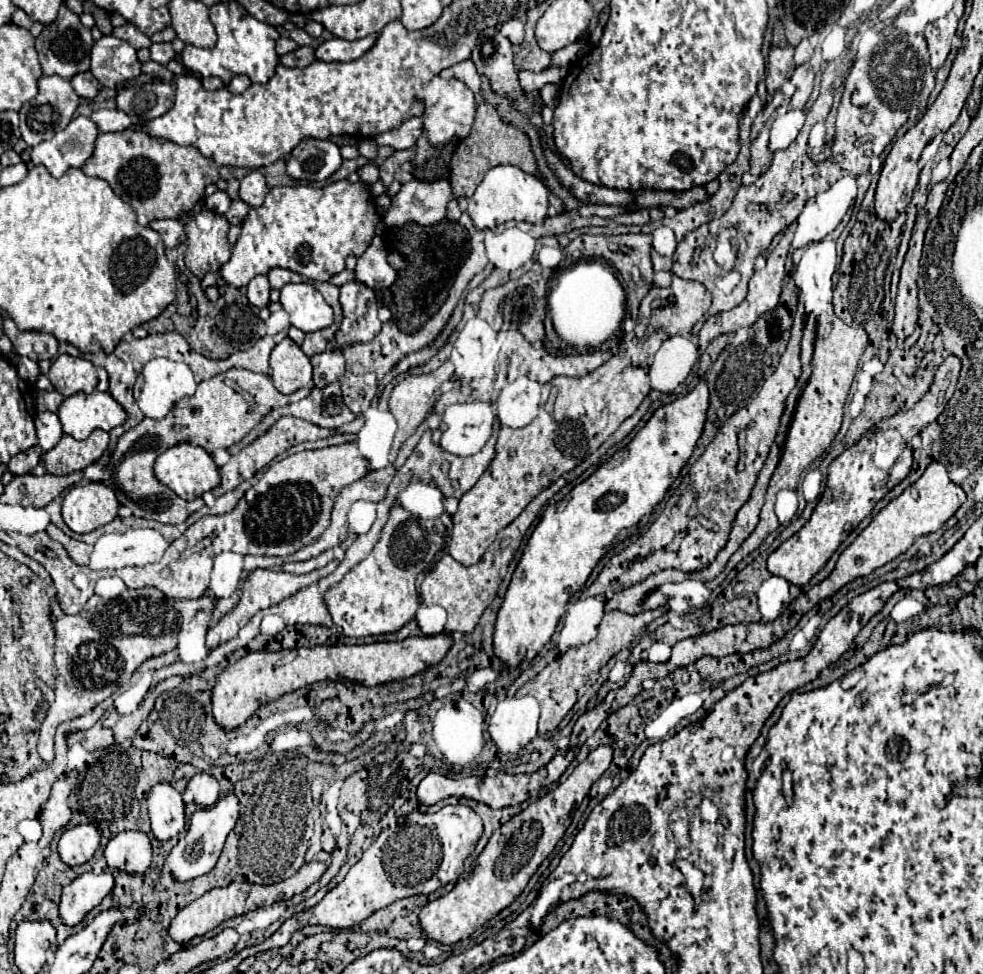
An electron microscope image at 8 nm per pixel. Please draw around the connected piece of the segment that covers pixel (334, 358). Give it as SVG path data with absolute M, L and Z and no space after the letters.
M327 349L327 351L319 353L319 355L313 355L311 365L313 365L313 383L319 389L335 383L345 373L343 353L333 351L333 349Z

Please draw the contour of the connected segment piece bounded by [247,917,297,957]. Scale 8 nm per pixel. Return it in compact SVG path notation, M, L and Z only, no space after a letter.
M291 917L291 919L287 919L287 921L279 927L279 931L275 931L269 939L265 939L265 941L259 943L259 945L247 947L247 957L249 957L249 955L255 955L255 953L261 953L261 951L269 951L269 949L283 947L283 945L291 939L291 935L293 935L295 931L297 931L297 921Z

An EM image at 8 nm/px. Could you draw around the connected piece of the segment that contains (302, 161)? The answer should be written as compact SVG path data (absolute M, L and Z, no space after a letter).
M303 139L287 159L287 175L301 181L323 181L339 167L339 147L321 139Z

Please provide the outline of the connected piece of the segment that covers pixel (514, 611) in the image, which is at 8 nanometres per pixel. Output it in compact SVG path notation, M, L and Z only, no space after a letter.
M699 381L697 387L691 393L687 393L683 399L675 399L673 403L659 407L653 413L653 417L647 421L647 425L635 435L635 439L625 449L617 451L611 459L607 459L589 479L575 485L569 491L569 495L565 495L561 501L545 509L539 525L533 529L525 545L523 557L511 577L509 589L503 597L503 605L497 613L497 623L493 633L493 653L507 667L513 669L523 659L531 661L551 641L557 629L557 623L567 609L569 597L585 585L593 567L611 549L621 529L630 530L633 534L649 522L655 505L665 497L667 489L673 485L683 465L691 457L695 443L703 431L707 407L709 407L709 389L705 381Z

